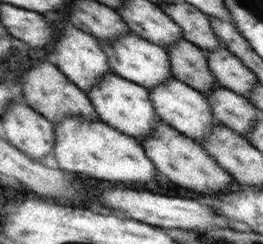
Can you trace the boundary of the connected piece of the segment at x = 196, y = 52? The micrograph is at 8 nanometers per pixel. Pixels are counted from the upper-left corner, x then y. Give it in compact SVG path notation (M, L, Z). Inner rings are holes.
M186 39L177 40L171 47L164 49L172 65L172 75L175 79L187 83L204 95L210 94L214 88L221 87L208 68L204 49Z

